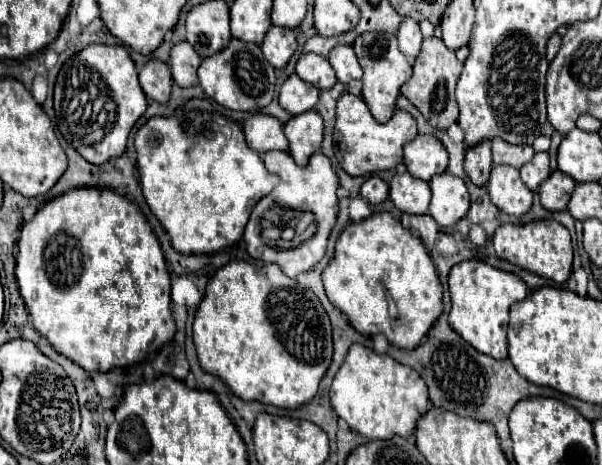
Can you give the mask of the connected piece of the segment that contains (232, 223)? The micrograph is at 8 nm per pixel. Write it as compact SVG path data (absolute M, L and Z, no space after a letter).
M190 100L168 118L150 118L138 130L134 146L144 198L170 234L172 248L182 254L214 254L240 242L250 210L278 184L278 176L266 170L260 154L246 146L240 125L214 112L208 100Z

